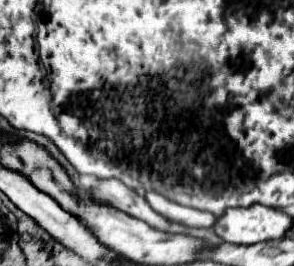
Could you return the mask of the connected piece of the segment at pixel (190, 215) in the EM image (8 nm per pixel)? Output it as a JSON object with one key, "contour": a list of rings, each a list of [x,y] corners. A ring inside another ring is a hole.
{"contour":[[[146,192],[146,200],[150,202],[150,206],[160,212],[162,216],[166,216],[168,220],[186,224],[186,226],[194,226],[194,228],[212,228],[216,222],[216,216],[210,212],[202,212],[196,208],[188,208],[182,206],[158,192]]]}

